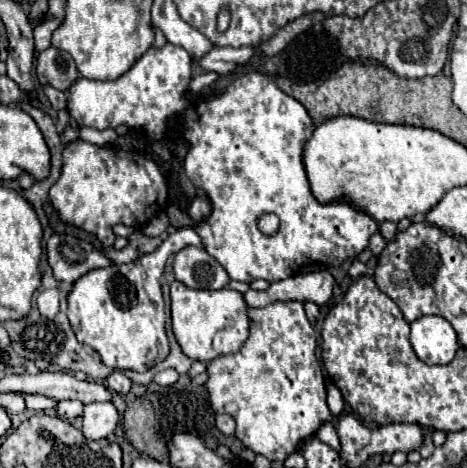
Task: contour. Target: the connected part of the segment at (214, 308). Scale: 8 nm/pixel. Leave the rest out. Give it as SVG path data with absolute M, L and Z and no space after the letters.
M172 282L172 332L190 360L210 362L216 356L226 356L240 350L248 338L246 304L240 292L222 290L192 290L182 282Z

